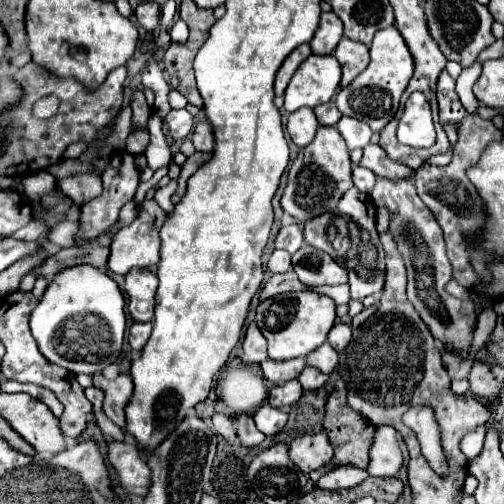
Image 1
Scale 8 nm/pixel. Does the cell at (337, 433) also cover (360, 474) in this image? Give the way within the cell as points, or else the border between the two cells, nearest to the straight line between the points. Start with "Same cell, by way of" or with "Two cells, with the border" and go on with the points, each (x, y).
Two cells, with the border (317, 484), (318, 481), (324, 475), (327, 475), (328, 473), (330, 473), (331, 470), (334, 470), (336, 467), (347, 465), (359, 467), (366, 470)

